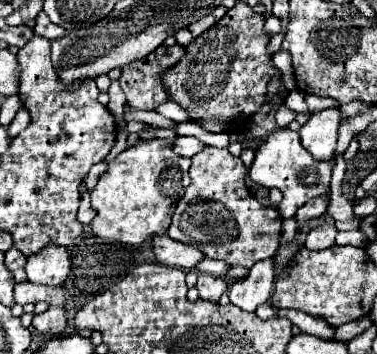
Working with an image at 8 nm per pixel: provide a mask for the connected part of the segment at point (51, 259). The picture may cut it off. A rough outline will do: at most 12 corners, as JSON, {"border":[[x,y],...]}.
{"border":[[63,246],[27,258],[35,284],[63,284],[71,268]]}

